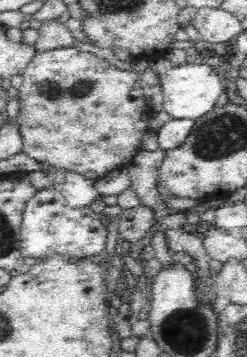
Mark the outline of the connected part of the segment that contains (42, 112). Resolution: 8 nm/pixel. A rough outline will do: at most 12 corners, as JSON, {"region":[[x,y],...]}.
{"region":[[74,46],[21,73],[22,153],[87,178],[154,114],[141,74]]}

